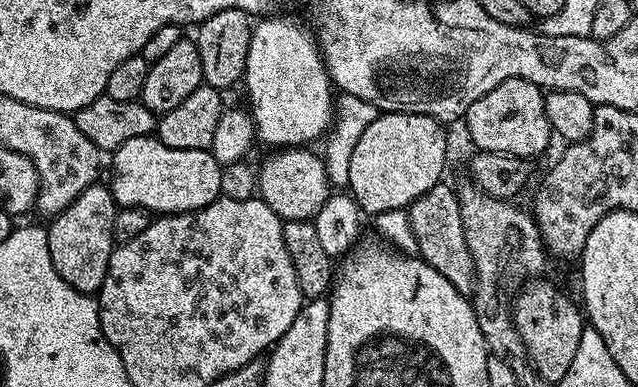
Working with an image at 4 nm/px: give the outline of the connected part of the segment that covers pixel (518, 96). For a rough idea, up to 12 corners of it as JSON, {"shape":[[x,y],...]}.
{"shape":[[509,78],[464,115],[478,150],[534,160],[550,146],[546,94]]}

